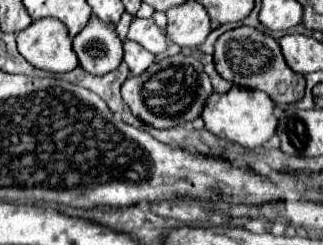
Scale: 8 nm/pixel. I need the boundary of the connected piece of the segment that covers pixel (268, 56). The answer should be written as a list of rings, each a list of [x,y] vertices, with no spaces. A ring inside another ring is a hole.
[[[239,26],[221,34],[219,40],[215,42],[213,56],[215,56],[215,70],[219,72],[219,76],[235,86],[263,90],[267,96],[271,96],[275,104],[293,104],[303,98],[305,78],[301,74],[291,72],[291,68],[287,68],[279,42],[259,32],[257,28]]]

